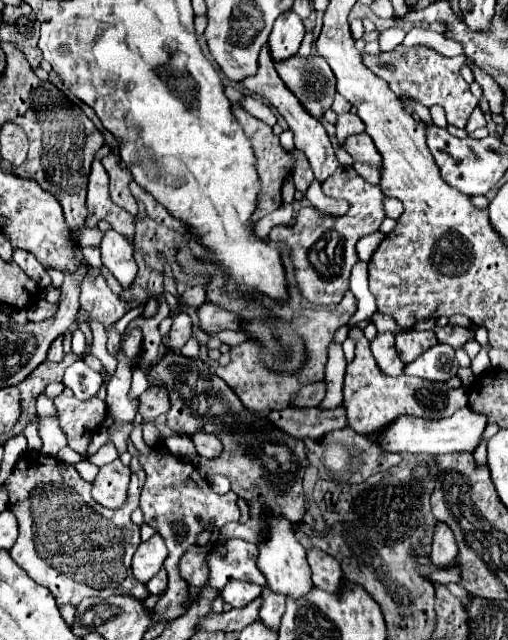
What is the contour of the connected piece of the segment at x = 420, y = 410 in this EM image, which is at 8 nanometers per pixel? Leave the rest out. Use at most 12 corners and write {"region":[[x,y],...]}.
{"region":[[359,327],[347,365],[349,427],[375,433],[399,415],[445,419],[467,387],[385,377]]}

